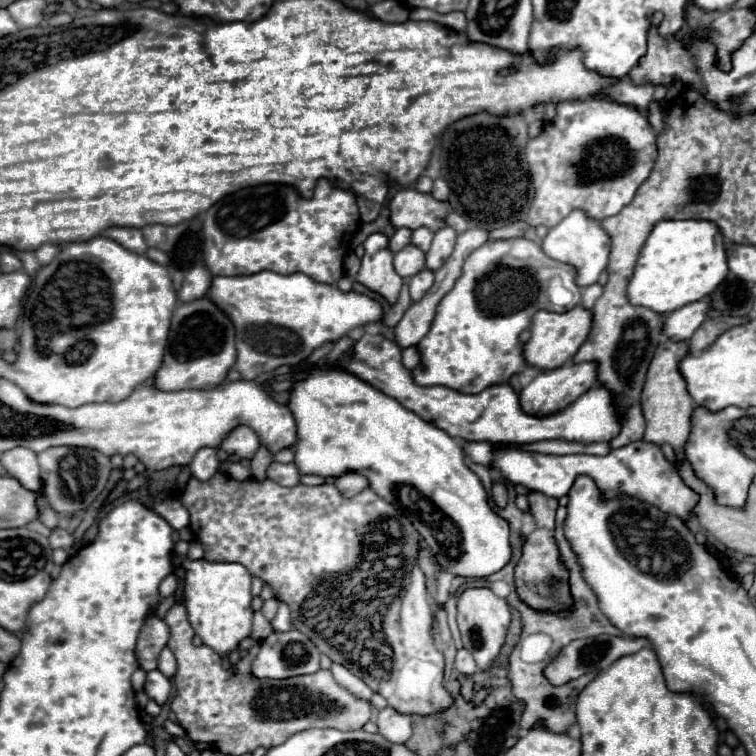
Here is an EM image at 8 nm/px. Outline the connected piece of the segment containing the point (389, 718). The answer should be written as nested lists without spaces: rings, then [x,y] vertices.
[[[387,706],[379,712],[377,718],[377,726],[379,726],[379,734],[385,736],[391,742],[407,742],[413,734],[411,728],[411,716],[409,714],[401,714],[395,708]]]

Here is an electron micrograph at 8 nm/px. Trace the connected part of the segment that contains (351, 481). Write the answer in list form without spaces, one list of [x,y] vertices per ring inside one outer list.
[[[347,472],[347,474],[341,474],[341,476],[335,480],[335,486],[343,492],[343,496],[351,498],[351,496],[363,492],[363,490],[369,486],[369,480],[367,480],[363,474]]]

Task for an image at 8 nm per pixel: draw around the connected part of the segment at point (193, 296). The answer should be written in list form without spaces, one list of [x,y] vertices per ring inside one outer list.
[[[193,266],[191,270],[185,272],[185,282],[177,292],[179,302],[191,302],[203,298],[209,290],[209,284],[211,284],[211,272],[207,272],[207,268],[203,266]]]

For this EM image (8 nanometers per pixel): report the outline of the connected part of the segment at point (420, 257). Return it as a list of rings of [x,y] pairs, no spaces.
[[[409,244],[395,254],[393,264],[395,264],[395,272],[401,278],[409,278],[425,268],[425,254],[419,248],[415,248],[413,244]]]

